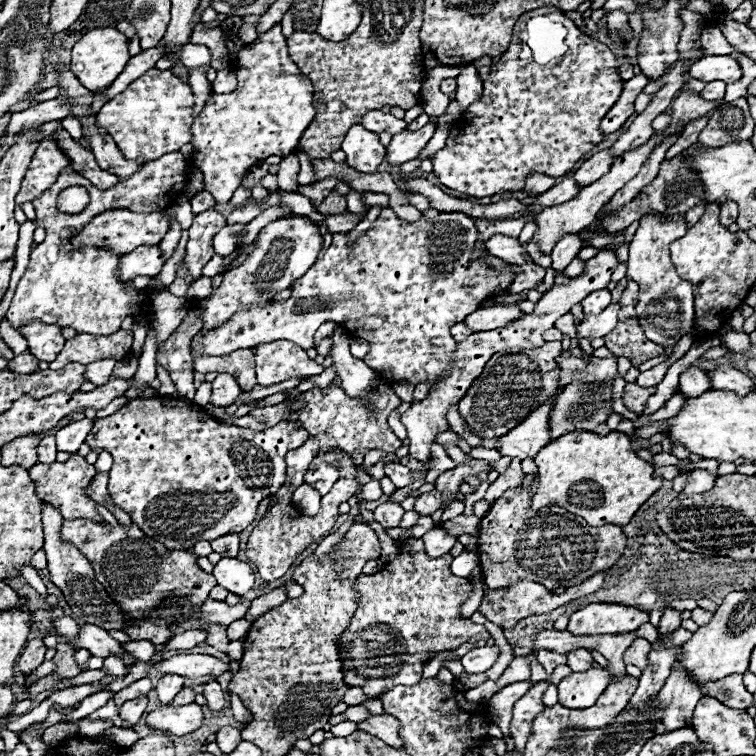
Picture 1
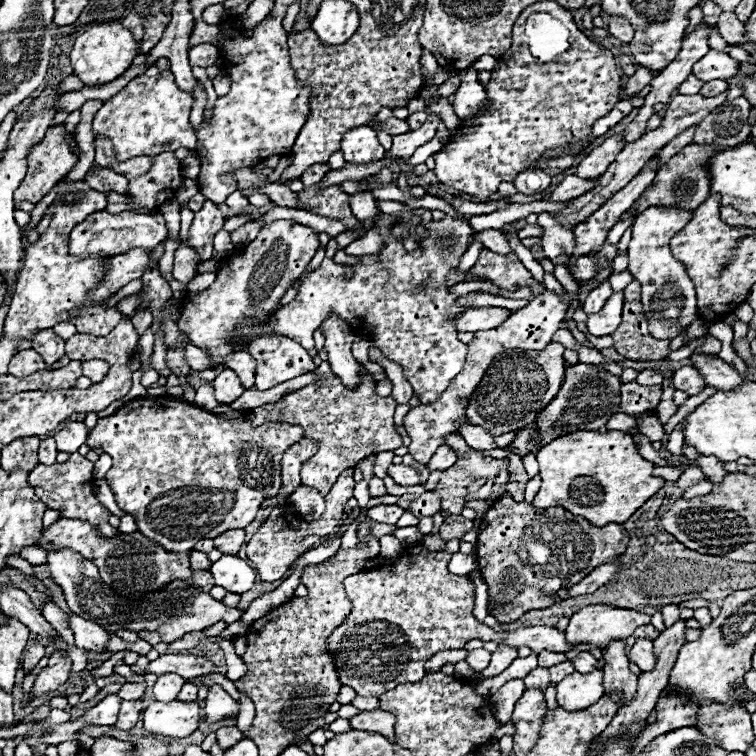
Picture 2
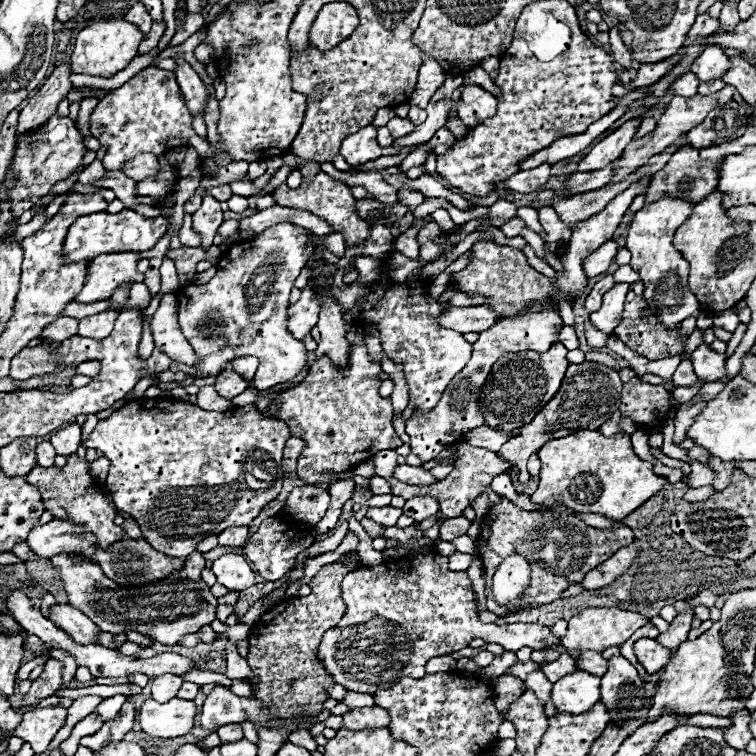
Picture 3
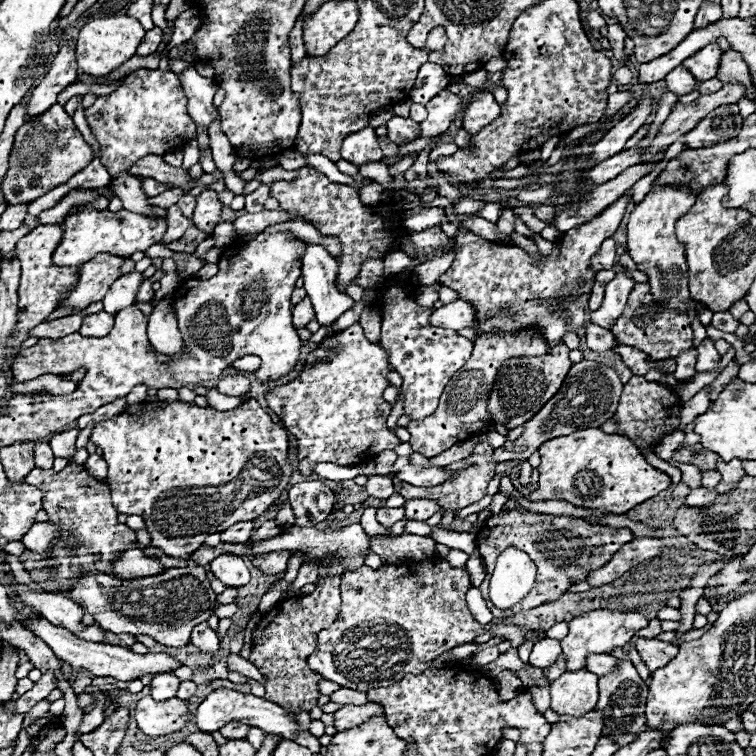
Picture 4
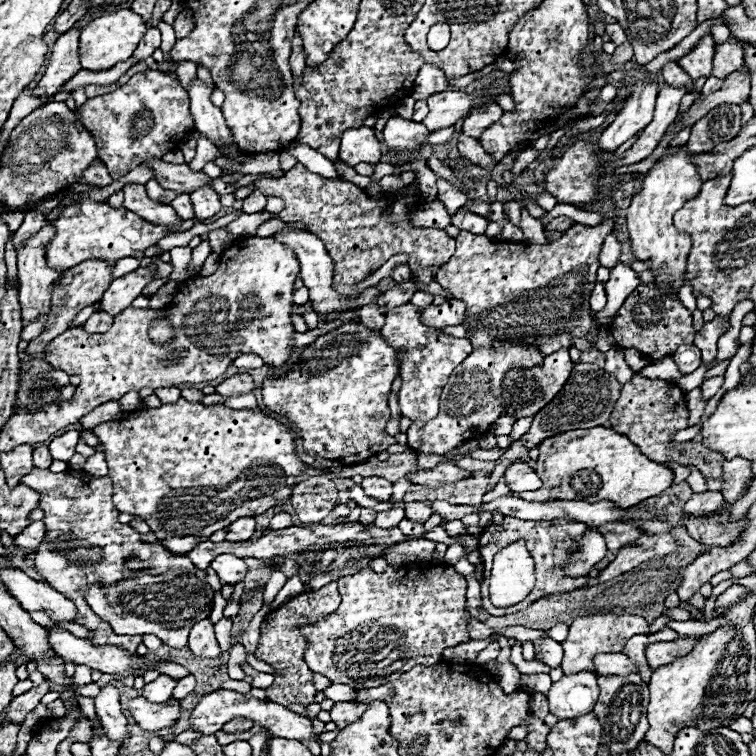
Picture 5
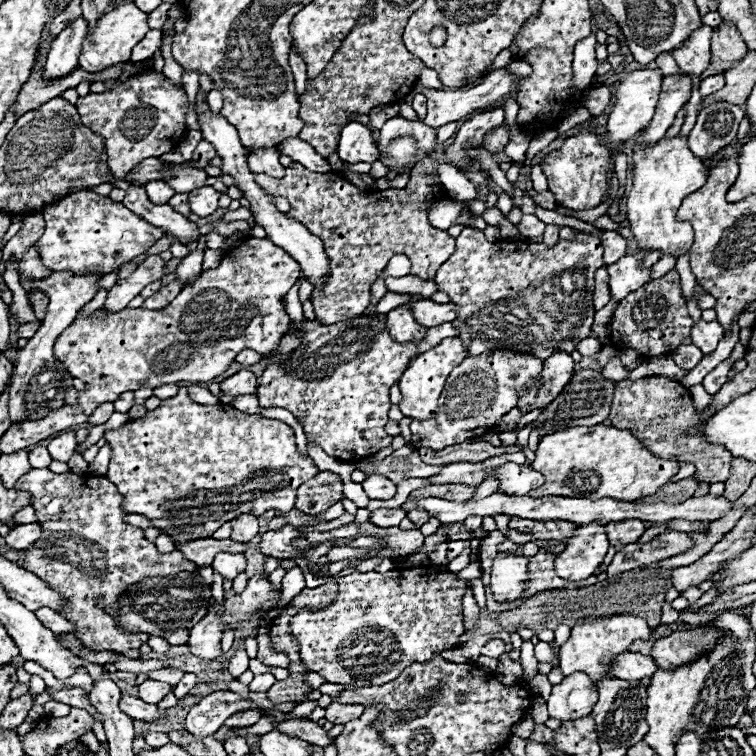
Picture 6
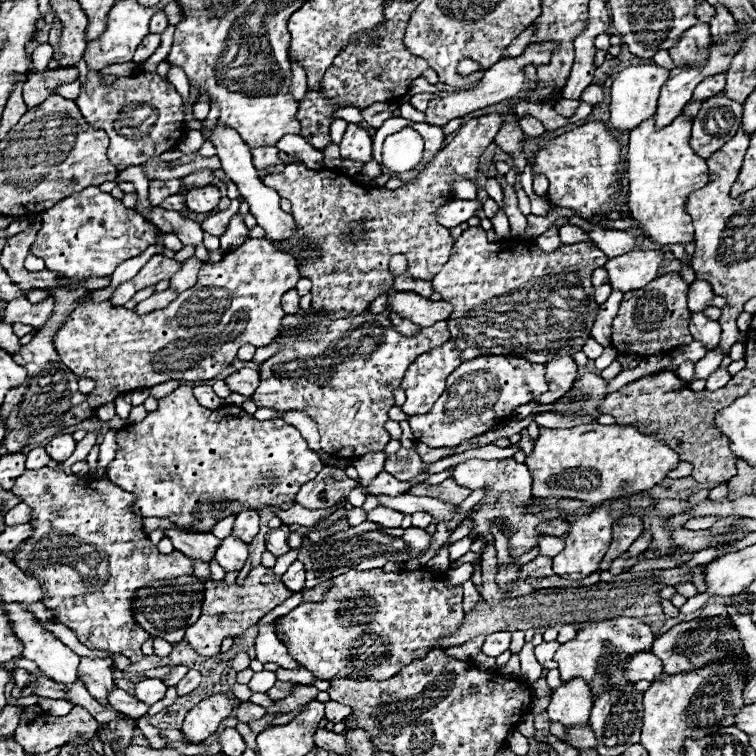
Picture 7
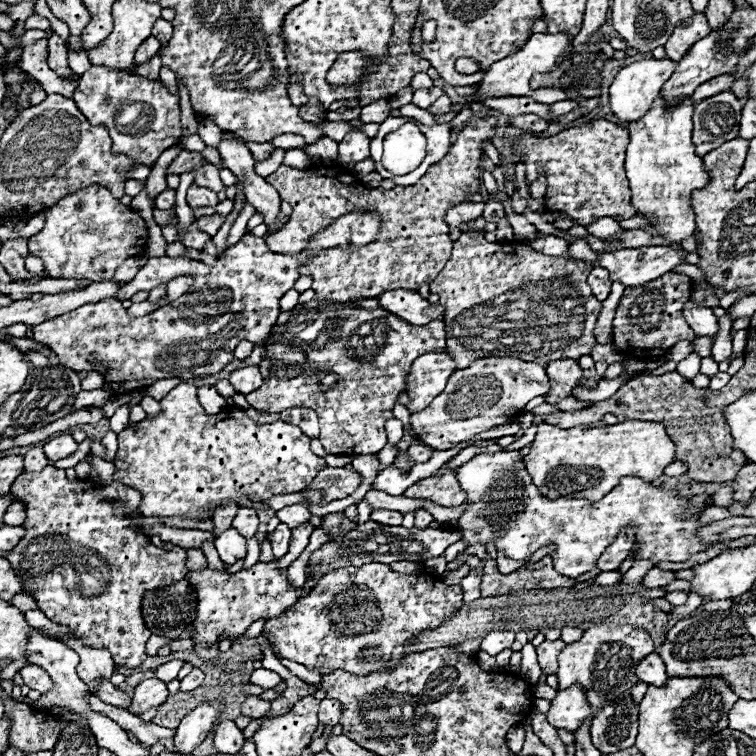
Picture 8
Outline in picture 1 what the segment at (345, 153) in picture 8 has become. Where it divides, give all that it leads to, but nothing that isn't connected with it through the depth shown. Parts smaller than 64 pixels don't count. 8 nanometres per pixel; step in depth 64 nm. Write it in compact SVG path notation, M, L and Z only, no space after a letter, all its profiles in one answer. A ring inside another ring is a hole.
M362 124L348 130L342 150L346 152L346 164L366 174L376 172L378 164L386 158L386 148L380 144L378 134L366 130Z

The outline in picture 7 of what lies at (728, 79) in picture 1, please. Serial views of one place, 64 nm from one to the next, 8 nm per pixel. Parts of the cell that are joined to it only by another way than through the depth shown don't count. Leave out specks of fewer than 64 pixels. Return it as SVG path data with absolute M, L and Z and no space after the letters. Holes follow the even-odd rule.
M698 22L696 26L688 28L688 32L682 32L680 40L672 48L668 48L668 52L676 66L694 64L706 58L708 44L710 44L710 28L706 22Z

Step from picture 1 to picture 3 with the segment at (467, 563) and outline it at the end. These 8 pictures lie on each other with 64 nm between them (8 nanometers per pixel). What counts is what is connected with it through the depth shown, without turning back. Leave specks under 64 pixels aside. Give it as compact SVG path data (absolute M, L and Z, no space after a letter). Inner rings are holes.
M454 552L450 558L450 568L452 570L466 570L470 566L470 562L474 560L474 556L468 556L468 554L462 554L462 552Z

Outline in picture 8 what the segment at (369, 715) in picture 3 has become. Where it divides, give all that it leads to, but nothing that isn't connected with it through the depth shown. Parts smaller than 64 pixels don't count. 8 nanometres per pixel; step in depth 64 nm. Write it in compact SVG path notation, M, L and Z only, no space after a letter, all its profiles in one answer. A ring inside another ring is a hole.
M324 698L320 700L320 710L318 710L318 720L320 724L324 726L336 726L338 724L338 718L340 718L340 702L338 700L330 700L330 698Z

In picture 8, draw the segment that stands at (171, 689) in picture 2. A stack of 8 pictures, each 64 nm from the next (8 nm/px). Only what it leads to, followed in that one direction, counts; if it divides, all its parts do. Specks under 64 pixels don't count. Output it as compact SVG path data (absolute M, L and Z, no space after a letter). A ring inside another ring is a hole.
M150 678L150 680L144 680L140 682L136 688L134 688L134 698L132 698L132 704L130 704L130 712L140 716L144 714L146 710L150 708L158 708L160 704L164 704L168 698L168 688L162 680L158 678Z

